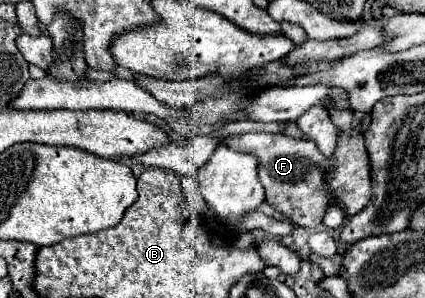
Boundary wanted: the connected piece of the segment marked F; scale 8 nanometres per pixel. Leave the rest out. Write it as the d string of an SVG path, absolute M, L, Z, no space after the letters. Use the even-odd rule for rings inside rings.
M357 130L343 132L337 142L335 156L327 160L315 142L309 140L293 140L281 134L269 132L249 132L239 136L227 136L219 140L219 144L227 144L235 152L247 152L257 156L259 160L259 180L265 188L265 200L277 208L283 216L287 216L293 224L315 230L329 206L329 190L345 210L347 216L355 216L361 212L371 200L371 172L369 158L363 146L363 134Z

